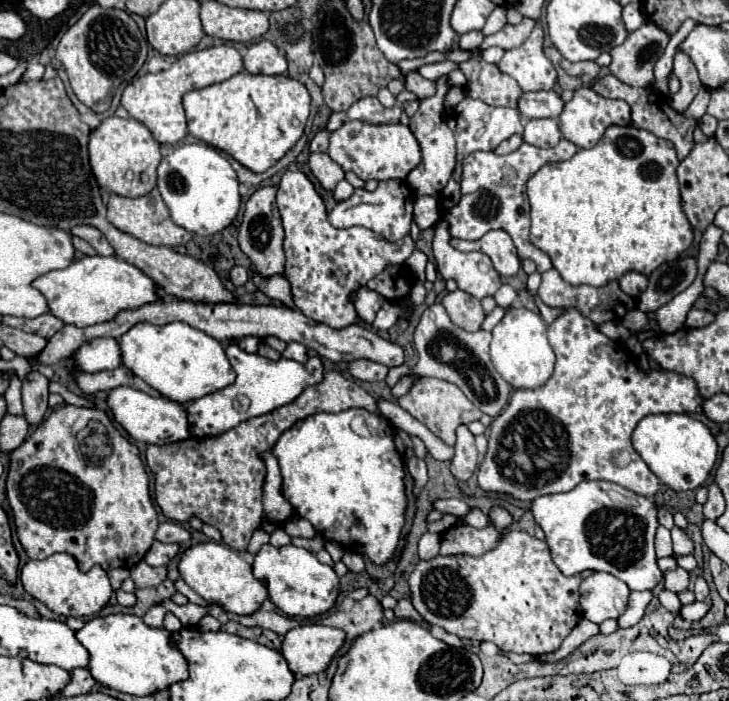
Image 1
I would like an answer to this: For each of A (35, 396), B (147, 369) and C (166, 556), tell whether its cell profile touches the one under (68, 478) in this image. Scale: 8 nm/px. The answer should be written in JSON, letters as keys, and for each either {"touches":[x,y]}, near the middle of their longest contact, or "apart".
{"A":{"touches":[43,419]},"B":"apart","C":{"touches":[147,549]}}

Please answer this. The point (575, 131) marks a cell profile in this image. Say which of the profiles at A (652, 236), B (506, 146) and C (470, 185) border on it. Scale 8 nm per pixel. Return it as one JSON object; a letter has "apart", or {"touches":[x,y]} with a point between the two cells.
{"A":{"touches":[603,134]},"B":"apart","C":{"touches":[571,142]}}

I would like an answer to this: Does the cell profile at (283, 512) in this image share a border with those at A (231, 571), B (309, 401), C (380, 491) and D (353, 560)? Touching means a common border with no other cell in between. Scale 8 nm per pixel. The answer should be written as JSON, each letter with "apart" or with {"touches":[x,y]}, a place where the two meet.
{"A":"apart","B":{"touches":[264,480]},"C":{"touches":[282,482]},"D":"apart"}

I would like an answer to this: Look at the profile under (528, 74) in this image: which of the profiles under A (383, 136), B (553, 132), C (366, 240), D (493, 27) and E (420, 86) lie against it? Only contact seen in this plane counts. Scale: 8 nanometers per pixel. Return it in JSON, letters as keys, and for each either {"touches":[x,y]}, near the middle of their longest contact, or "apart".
{"A":"apart","B":"apart","C":"apart","D":"apart","E":"apart"}

